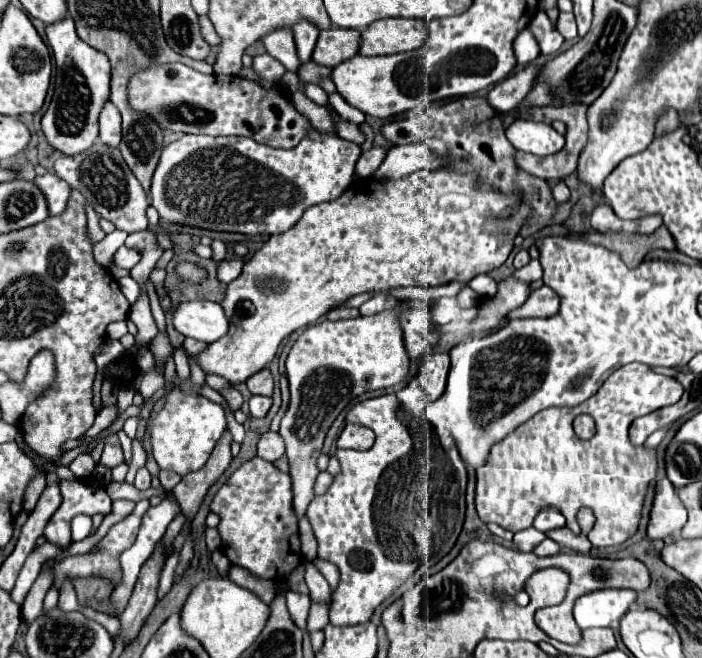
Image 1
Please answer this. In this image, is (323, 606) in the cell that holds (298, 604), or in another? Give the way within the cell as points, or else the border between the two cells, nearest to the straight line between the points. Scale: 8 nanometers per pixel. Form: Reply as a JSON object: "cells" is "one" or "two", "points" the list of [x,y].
{"cells":"two","points":[[306,630],[307,621],[309,618],[309,613],[313,601]]}

